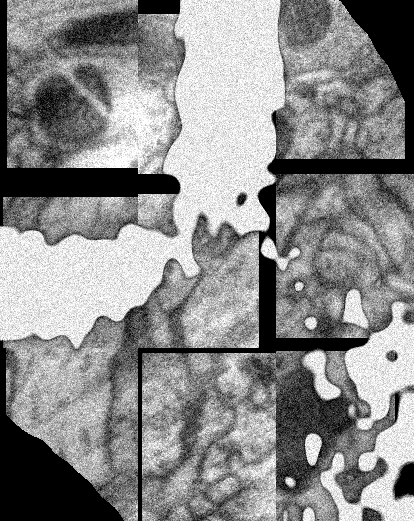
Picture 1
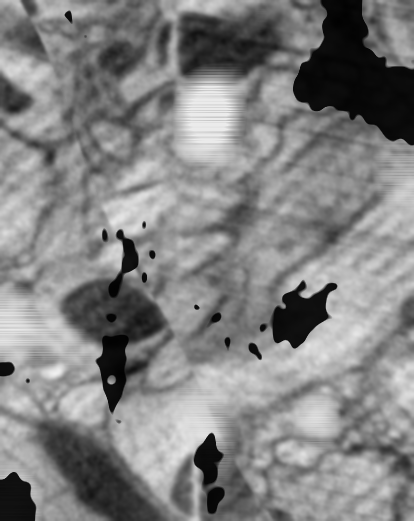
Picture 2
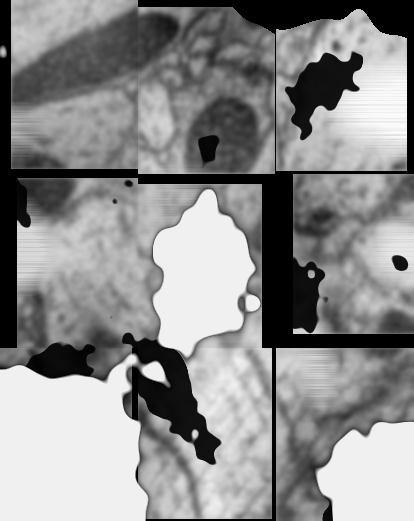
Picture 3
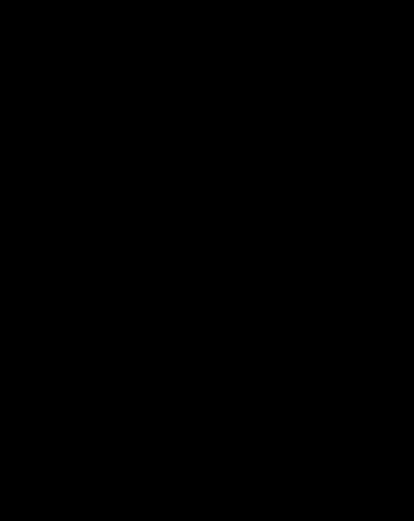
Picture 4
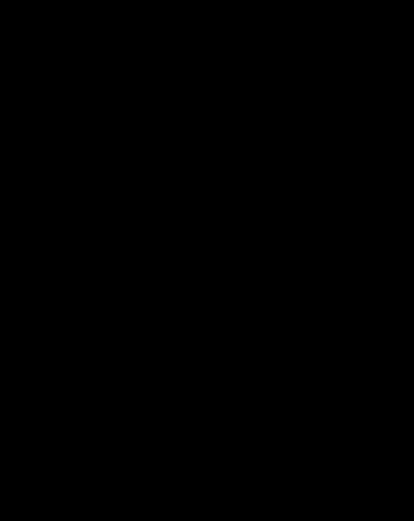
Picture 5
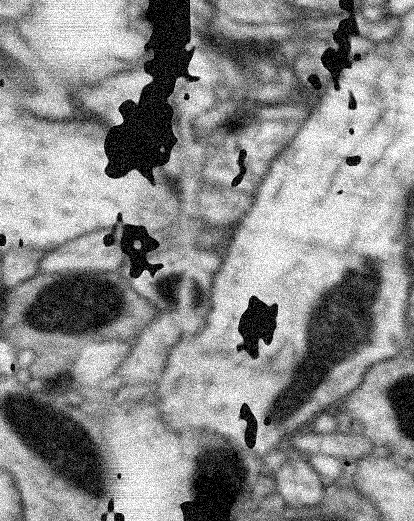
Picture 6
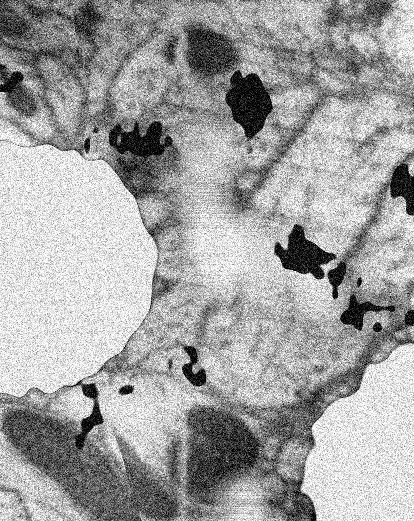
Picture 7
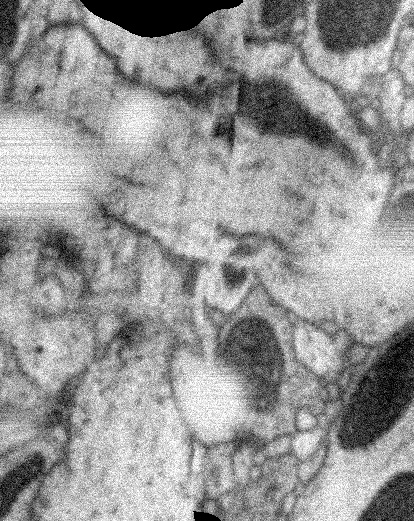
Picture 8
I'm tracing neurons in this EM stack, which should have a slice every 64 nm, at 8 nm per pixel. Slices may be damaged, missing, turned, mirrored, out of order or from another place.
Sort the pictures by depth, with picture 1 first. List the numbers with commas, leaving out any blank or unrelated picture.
1, 2, 7, 3, 8, 6

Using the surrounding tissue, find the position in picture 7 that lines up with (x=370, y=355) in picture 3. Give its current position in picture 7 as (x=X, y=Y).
(x=220, y=54)

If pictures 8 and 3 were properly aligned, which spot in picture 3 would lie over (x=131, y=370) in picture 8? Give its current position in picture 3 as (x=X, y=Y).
(x=329, y=200)

